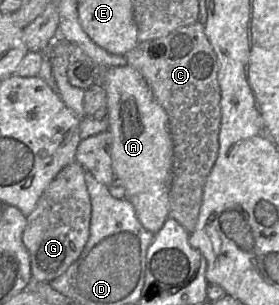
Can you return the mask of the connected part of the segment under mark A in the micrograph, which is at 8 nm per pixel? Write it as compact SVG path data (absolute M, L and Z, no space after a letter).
M131 65L103 68L100 82L107 95L108 130L112 134L111 158L115 179L125 187L125 199L134 206L141 224L156 234L169 217L169 192L173 172L173 140L165 109L155 99L141 73Z

